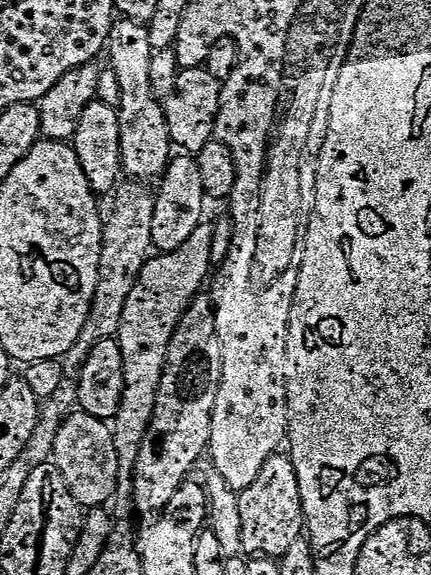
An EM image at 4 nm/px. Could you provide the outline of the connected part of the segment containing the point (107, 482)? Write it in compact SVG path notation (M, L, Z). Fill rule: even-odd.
M64 426L52 442L52 454L56 457L55 469L64 477L71 501L84 508L100 506L103 502L104 505L111 503L120 471L118 452L115 451L115 440L111 433L99 434L96 430L80 431L76 426Z

